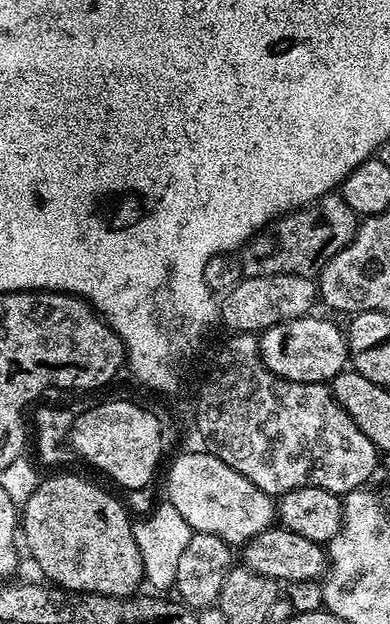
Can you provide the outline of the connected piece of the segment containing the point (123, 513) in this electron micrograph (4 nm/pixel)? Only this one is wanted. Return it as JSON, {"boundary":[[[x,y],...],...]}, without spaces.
{"boundary":[[[52,476],[49,480],[41,479],[29,500],[22,505],[22,540],[28,543],[28,552],[32,555],[32,560],[45,572],[47,579],[53,585],[67,588],[70,592],[97,592],[103,596],[131,596],[137,591],[136,588],[141,583],[145,583],[143,566],[144,554],[138,542],[135,541],[133,532],[133,521],[128,520],[128,512],[111,496],[108,492],[103,492],[96,484],[91,484],[88,480],[83,480],[80,476]]]}

